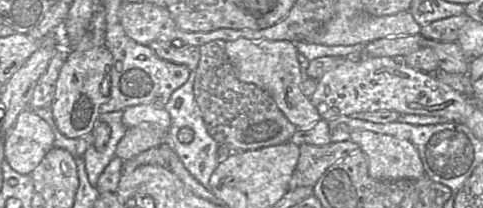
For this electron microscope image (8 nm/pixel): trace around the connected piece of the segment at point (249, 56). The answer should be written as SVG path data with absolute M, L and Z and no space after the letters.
M238 38L227 41L226 53L234 67L237 78L245 83L253 83L266 91L275 101L285 117L297 129L308 128L319 121L320 115L311 104L310 98L301 92L302 73L298 62L298 51L288 40L250 40Z

